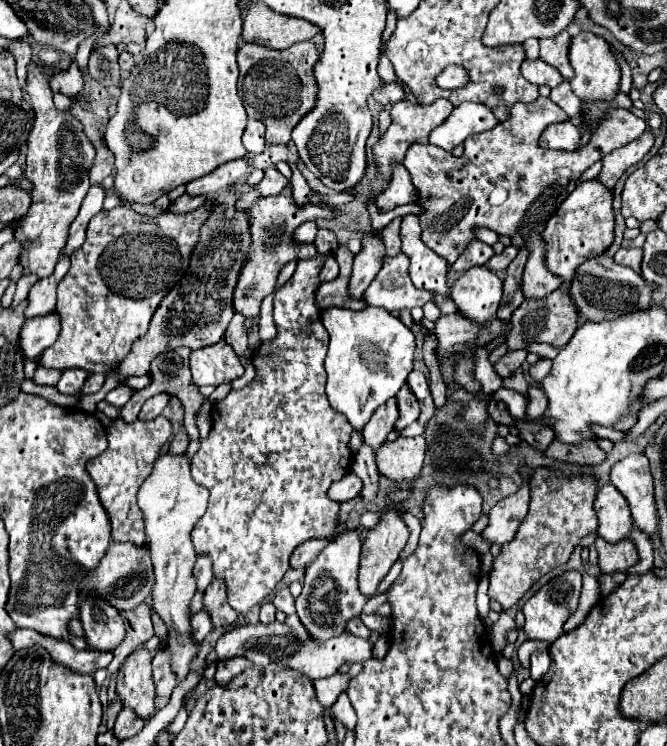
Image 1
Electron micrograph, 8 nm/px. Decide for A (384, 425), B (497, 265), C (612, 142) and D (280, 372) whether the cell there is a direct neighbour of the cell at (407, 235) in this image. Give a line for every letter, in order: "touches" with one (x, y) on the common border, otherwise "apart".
A: apart
B: apart
C: touches (429, 246)
D: apart

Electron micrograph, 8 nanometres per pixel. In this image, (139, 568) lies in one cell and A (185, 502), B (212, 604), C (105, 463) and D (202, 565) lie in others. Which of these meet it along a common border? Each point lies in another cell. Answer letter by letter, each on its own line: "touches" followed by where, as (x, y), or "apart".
A: touches (152, 570)
B: apart
C: touches (129, 541)
D: apart

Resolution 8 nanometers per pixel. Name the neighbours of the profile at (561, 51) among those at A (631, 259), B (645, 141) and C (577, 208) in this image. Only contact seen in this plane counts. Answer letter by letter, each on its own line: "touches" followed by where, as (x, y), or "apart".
A: apart
B: apart
C: apart

